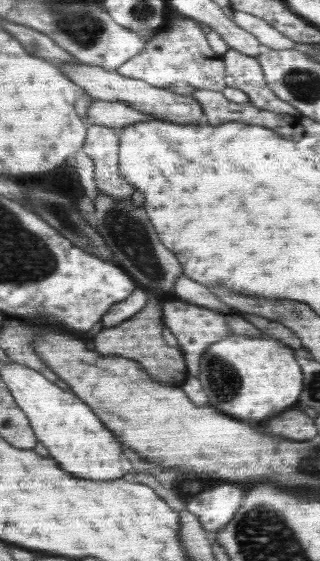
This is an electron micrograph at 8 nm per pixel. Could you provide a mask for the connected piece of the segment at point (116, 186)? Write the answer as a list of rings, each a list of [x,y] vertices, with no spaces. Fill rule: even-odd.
[[[98,124],[89,125],[87,141],[81,152],[94,161],[94,181],[98,192],[124,201],[131,197],[135,189],[120,173],[119,144],[117,129]]]

